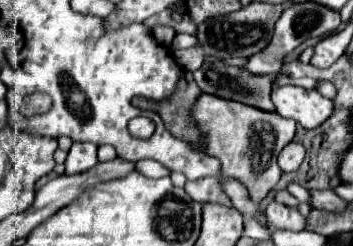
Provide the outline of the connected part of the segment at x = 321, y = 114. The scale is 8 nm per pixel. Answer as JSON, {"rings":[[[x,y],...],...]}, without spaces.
{"rings":[[[281,86],[271,92],[275,112],[283,118],[299,122],[303,128],[317,128],[317,124],[329,118],[333,102],[321,96],[317,90],[305,90],[301,86]]]}

